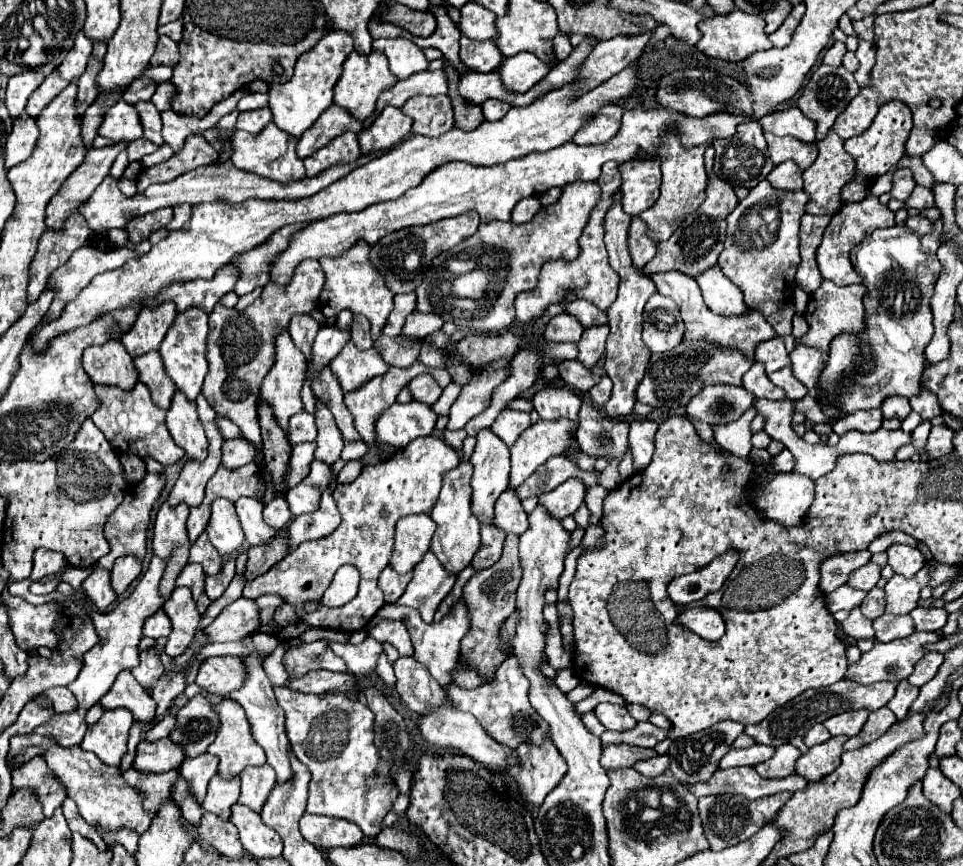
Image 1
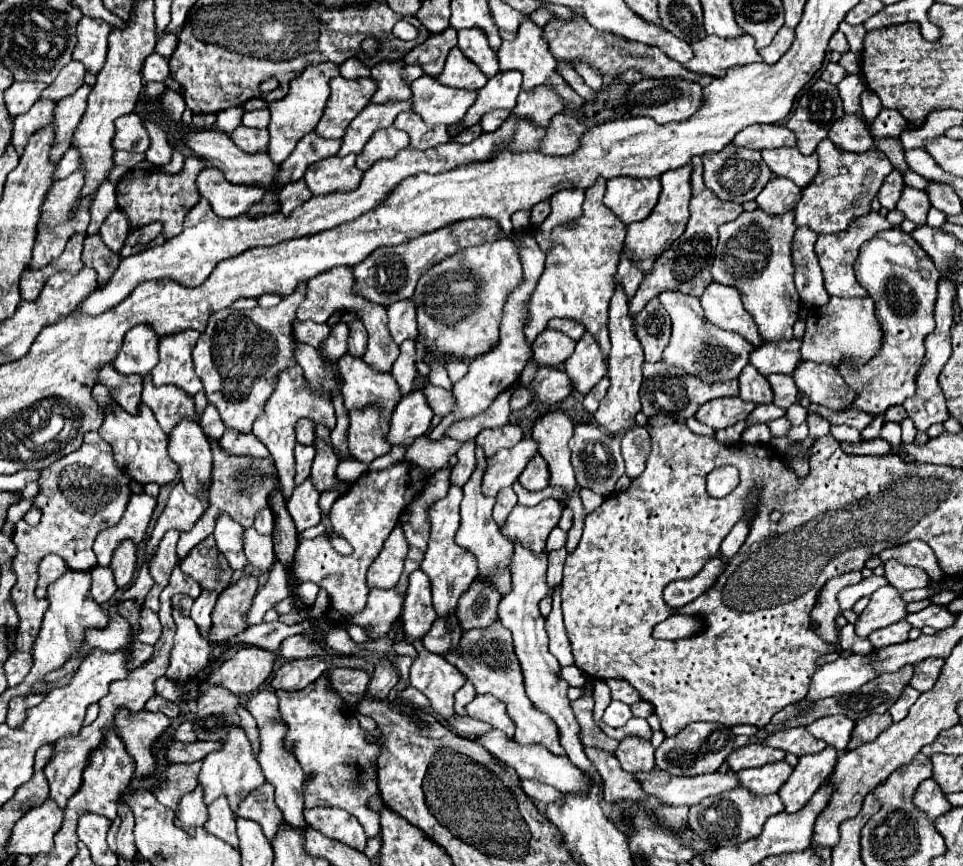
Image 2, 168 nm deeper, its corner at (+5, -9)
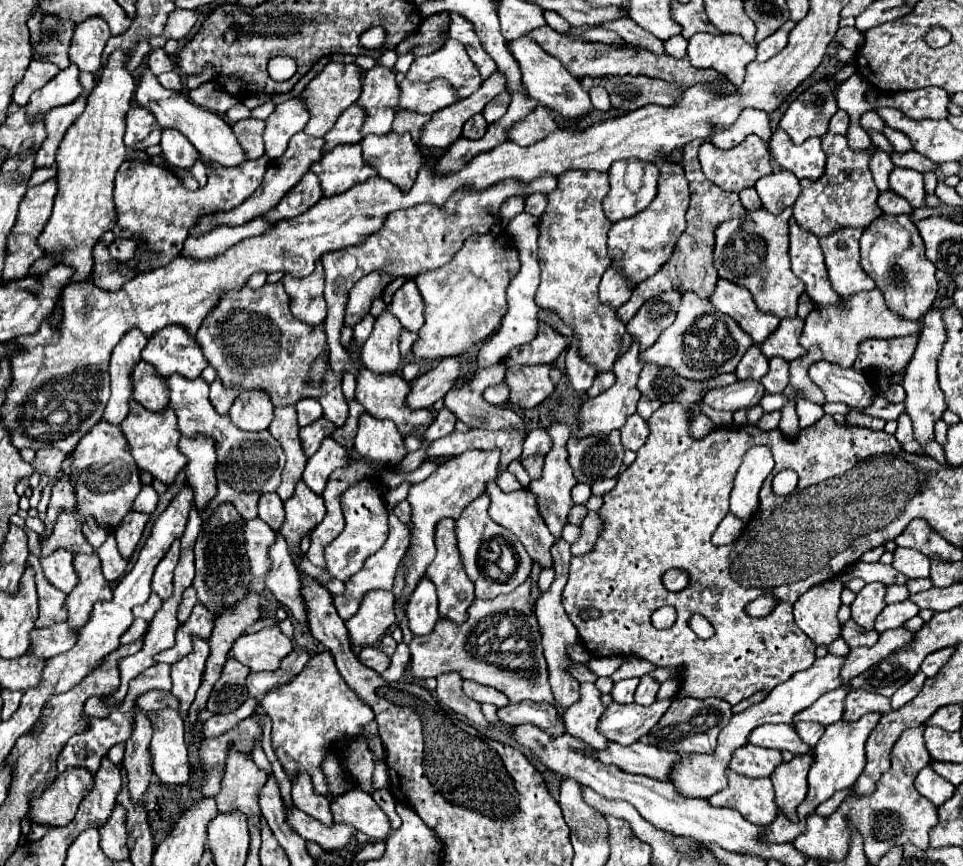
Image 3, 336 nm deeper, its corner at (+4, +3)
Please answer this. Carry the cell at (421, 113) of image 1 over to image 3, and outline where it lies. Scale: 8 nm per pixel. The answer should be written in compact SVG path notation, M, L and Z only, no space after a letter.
M399 110L395 114L393 132L395 134L411 134L411 138L417 142L417 134L427 120L429 120L429 116L425 116L425 114L413 114L407 110Z

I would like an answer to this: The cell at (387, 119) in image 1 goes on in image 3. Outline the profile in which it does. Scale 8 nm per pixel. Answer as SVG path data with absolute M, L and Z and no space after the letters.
M383 134L383 136L365 136L361 140L363 158L375 166L381 178L393 182L403 192L413 186L417 172L421 170L425 158L417 154L417 144L407 136L399 134Z

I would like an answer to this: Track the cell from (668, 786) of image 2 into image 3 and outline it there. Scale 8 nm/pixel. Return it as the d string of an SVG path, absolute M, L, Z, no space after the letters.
M609 742L605 750L595 750L593 756L603 764L617 766L625 772L649 774L653 778L665 778L667 782L669 782L673 764L679 760L679 754L661 750L645 742L633 742L631 746Z

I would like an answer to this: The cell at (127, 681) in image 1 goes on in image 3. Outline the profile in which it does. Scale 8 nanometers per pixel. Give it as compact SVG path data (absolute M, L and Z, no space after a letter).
M165 708L151 714L153 720L153 772L171 786L183 786L191 778L189 750L185 742L185 724L177 710Z

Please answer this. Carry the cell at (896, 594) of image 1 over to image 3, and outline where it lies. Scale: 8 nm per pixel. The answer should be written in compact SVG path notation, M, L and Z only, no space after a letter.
M871 582L865 584L865 588L857 594L855 602L851 604L851 618L865 630L873 630L875 628L875 618L877 614L885 608L885 584L883 582Z

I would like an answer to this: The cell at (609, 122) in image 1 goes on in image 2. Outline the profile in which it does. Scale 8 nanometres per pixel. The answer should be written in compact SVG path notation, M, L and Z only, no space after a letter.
M558 114L548 126L548 138L544 138L544 150L540 152L552 156L572 154L580 148L580 140L586 130L588 126L580 118L570 114Z

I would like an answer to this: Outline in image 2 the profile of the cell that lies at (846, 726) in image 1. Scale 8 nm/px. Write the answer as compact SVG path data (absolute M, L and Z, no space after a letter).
M826 716L826 718L820 718L816 722L812 722L806 730L810 734L814 734L816 738L824 740L826 744L830 746L836 746L840 752L846 750L850 738L852 738L852 730L854 730L856 722L850 720L850 718L844 718L844 716Z

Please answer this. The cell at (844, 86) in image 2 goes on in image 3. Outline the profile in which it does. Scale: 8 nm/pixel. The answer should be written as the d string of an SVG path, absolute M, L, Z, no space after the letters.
M865 112L861 116L861 126L865 130L877 130L877 132L881 132L885 128L885 122L881 120L881 116L877 112Z

